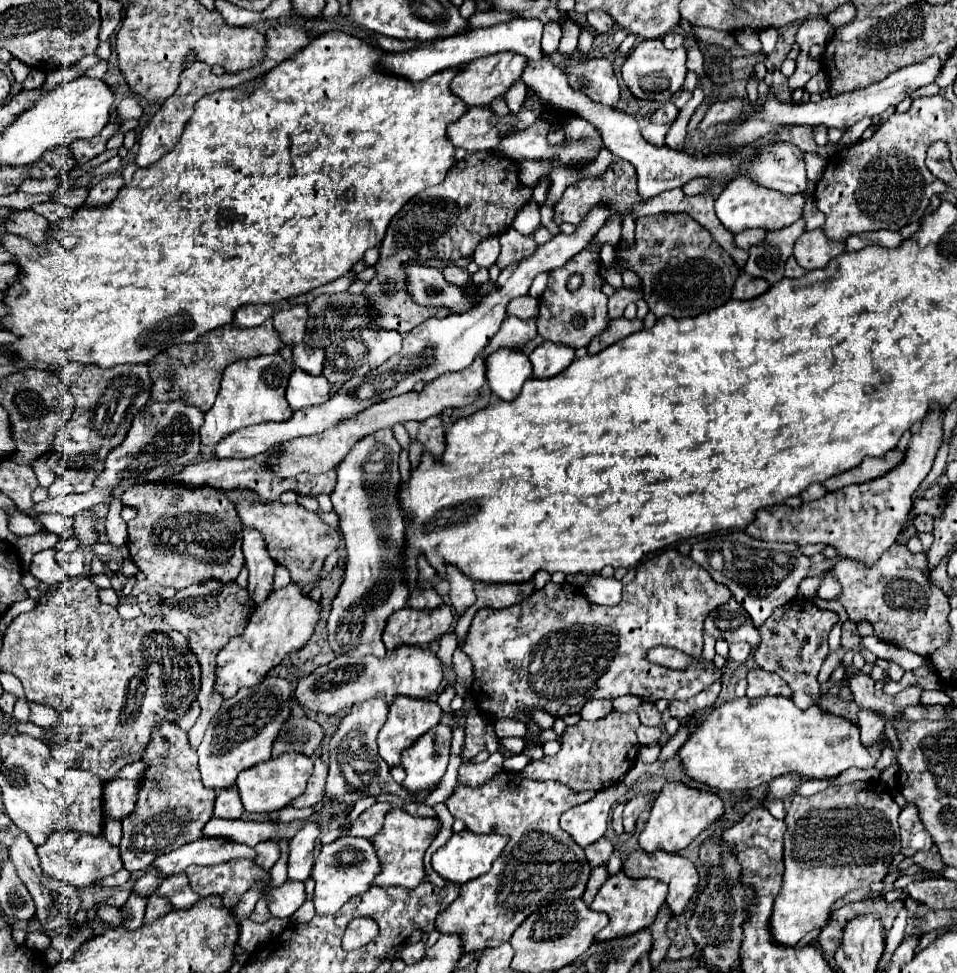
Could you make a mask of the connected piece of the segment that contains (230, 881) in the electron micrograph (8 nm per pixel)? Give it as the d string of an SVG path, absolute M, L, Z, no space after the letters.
M243 858L215 866L189 866L185 874L199 896L219 894L229 908L233 908L241 894L253 884L261 884L263 890L269 886L269 876L253 866L251 860Z

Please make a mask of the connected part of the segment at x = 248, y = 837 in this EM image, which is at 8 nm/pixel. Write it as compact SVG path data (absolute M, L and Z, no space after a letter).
M211 818L205 824L203 836L223 836L235 842L245 842L247 846L257 846L259 842L273 840L279 832L281 824L267 820L267 822L249 822L249 820L225 820L225 818Z

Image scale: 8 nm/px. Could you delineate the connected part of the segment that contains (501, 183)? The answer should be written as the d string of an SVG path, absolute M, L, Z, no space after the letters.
M457 148L455 154L457 154L457 166L453 166L453 170L449 170L447 178L439 186L427 188L421 194L417 194L415 198L411 198L399 210L399 214L391 220L391 224L387 228L387 234L379 246L379 260L375 264L377 274L371 282L367 282L367 288L363 290L363 296L367 298L369 306L373 306L371 310L377 312L377 314L373 314L373 318L377 318L377 320L371 320L371 322L375 322L375 324L371 324L371 328L393 328L401 334L407 334L411 328L419 326L431 316L449 315L447 308L437 309L433 312L433 308L425 308L425 306L419 306L413 302L413 298L407 292L407 272L405 272L407 266L411 264L409 260L437 258L437 260L453 262L453 260L471 256L481 240L489 238L489 236L499 236L507 228L511 228L517 212L533 196L533 188L519 182L519 162L513 162L511 158L505 158L495 150L467 152L463 148Z

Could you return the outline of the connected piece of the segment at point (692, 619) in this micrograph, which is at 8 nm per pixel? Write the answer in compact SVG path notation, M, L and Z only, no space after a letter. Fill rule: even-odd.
M667 548L637 566L637 576L631 584L623 586L623 600L617 606L591 604L579 590L573 588L573 584L549 582L545 588L535 590L529 598L525 598L525 602L513 604L503 610L481 608L471 622L463 646L465 654L473 660L475 680L471 686L471 694L477 710L481 710L491 720L525 720L523 712L531 706L537 706L553 716L563 716L577 714L583 704L593 698L613 700L625 694L643 696L647 702L655 702L659 698L689 700L691 696L720 680L721 669L713 662L701 660L703 622L711 610L729 602L729 598L733 598L733 594L725 584L715 582L711 574L697 566L689 556ZM659 644L695 656L693 666L689 666L685 672L651 666L651 662L645 662L645 654L649 648Z

